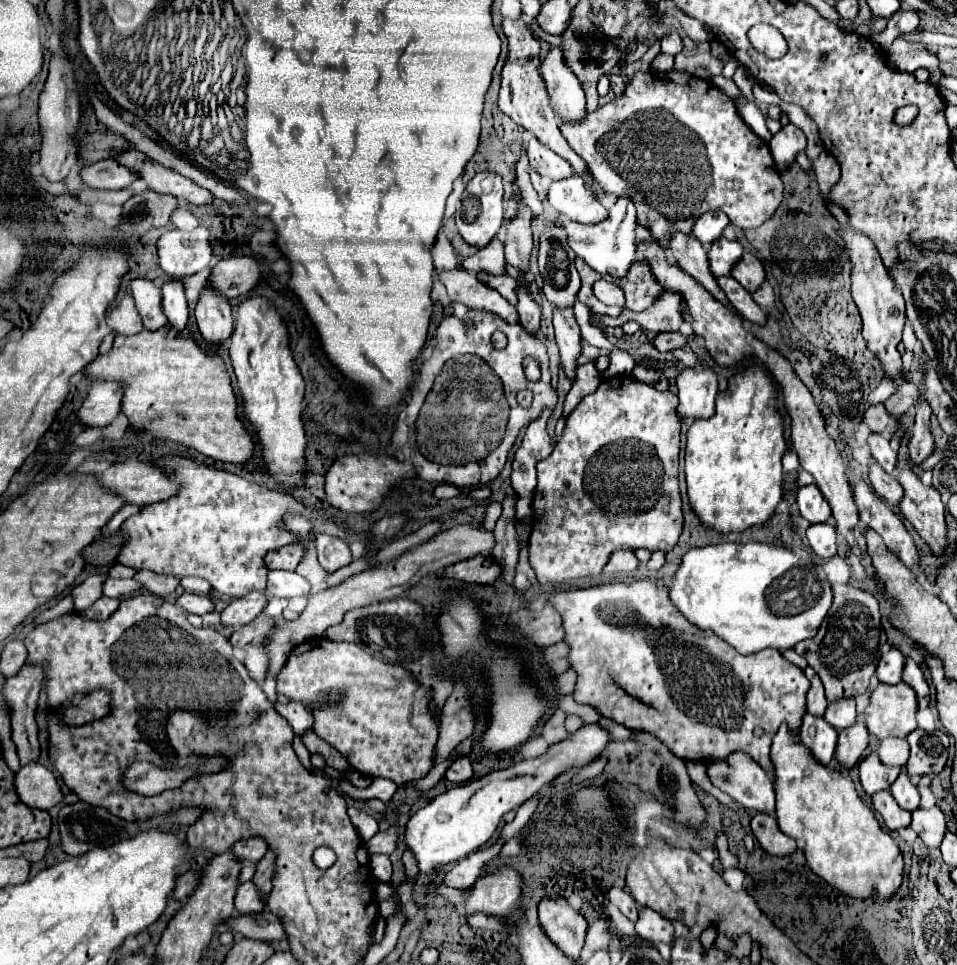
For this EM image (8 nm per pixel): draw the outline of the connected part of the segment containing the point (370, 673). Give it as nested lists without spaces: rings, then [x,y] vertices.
[[[318,638],[310,644],[298,646],[294,654],[290,654],[286,666],[278,674],[276,690],[286,694],[290,700],[298,700],[310,704],[318,698],[320,692],[328,688],[346,688],[346,700],[338,706],[324,706],[314,710],[314,732],[332,744],[338,752],[342,752],[350,766],[368,774],[372,778],[388,778],[398,786],[424,778],[436,764],[434,764],[434,750],[438,740],[438,722],[430,710],[432,692],[426,690],[412,672],[406,668],[384,664],[372,658],[368,652],[360,650],[360,646],[350,642],[330,642],[328,638]]]

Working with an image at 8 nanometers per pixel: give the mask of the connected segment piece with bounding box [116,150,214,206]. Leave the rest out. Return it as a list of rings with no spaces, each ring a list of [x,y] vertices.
[[[128,150],[116,156],[116,160],[124,162],[124,166],[132,166],[132,170],[140,170],[140,178],[146,180],[152,190],[160,194],[172,194],[184,204],[200,206],[200,204],[210,204],[214,200],[214,196],[206,188],[200,188],[190,178],[184,178],[172,168],[158,164],[156,160],[148,158],[144,152]]]

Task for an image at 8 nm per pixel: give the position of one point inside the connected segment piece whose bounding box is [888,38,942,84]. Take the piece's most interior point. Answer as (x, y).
(905, 56)

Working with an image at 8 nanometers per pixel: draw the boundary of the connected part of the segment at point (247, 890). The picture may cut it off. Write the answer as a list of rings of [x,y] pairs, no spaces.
[[[254,882],[240,884],[240,890],[236,892],[236,910],[238,912],[260,912],[264,910],[264,900],[260,890],[254,886]]]

